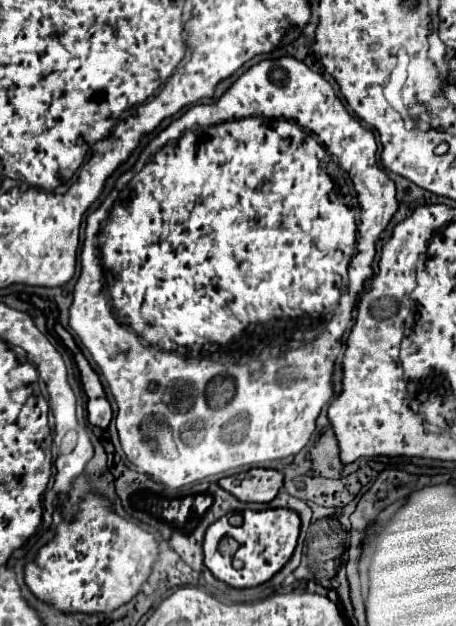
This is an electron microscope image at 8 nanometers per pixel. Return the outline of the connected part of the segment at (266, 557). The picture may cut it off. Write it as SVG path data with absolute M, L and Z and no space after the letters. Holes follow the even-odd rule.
M267 509L267 511L245 511L243 513L243 525L232 526L229 522L230 514L226 514L212 523L203 539L203 553L205 553L205 567L211 569L211 573L229 583L231 587L255 587L265 581L269 581L293 555L293 549L297 545L299 537L299 515L291 509ZM223 537L233 537L239 543L239 549L235 553L235 559L241 563L239 569L229 569L233 559L227 559L219 555L218 544Z

